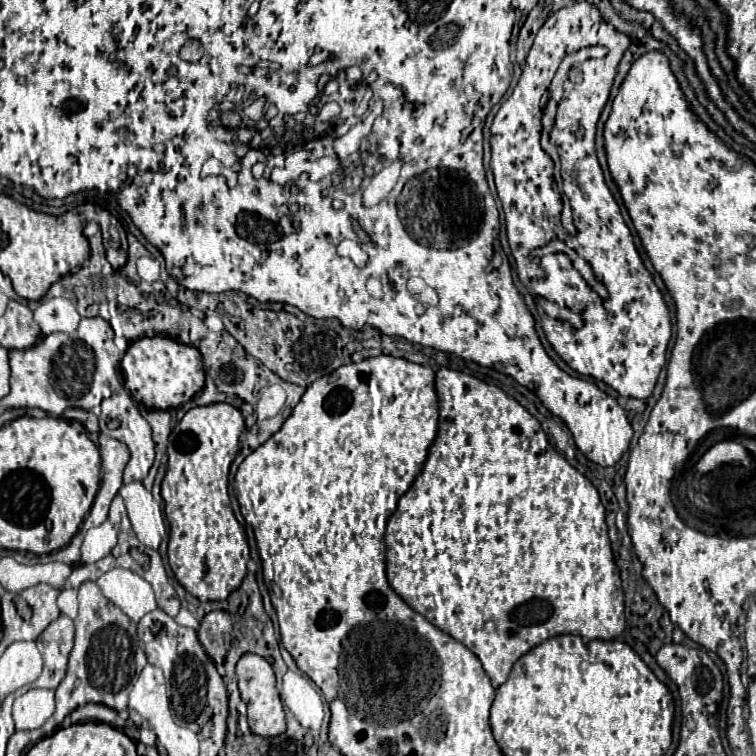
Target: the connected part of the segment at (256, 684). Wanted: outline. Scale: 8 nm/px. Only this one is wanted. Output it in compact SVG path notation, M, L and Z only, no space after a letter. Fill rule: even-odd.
M243 654L237 662L237 682L241 698L247 700L249 728L259 736L279 736L281 732L285 732L285 712L275 688L275 674L271 664L257 654Z

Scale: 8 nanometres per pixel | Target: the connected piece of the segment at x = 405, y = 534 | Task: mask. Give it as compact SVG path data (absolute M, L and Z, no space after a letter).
M439 368L435 372L435 390L439 398L439 432L435 442L429 448L427 460L423 464L423 470L411 484L411 488L399 498L397 510L387 520L385 530L385 546L387 546L387 580L391 588L421 616L425 616L431 624L435 624L439 630L447 632L461 644L465 644L471 652L477 654L481 660L487 676L491 678L493 688L499 688L513 664L535 644L559 634L579 634L585 642L587 640L613 640L625 630L624 592L621 588L621 578L617 572L617 566L613 562L611 542L607 536L607 524L605 524L605 508L599 500L597 488L579 474L547 440L545 432L541 430L541 424L537 418L533 418L515 398L507 396L497 386L485 384L483 380L477 380L475 376L461 374L457 370Z

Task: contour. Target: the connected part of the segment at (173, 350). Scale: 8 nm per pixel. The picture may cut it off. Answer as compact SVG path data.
M167 336L139 338L129 344L121 360L123 382L131 390L131 396L147 408L167 410L187 402L203 388L205 372L201 364L201 352L183 342L175 342Z

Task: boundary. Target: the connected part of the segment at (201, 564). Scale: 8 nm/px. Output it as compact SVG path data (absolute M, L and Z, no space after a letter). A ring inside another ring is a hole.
M227 402L197 406L191 408L171 430L167 444L169 462L167 474L161 482L161 496L165 500L165 518L169 522L169 566L179 584L201 602L225 600L235 588L239 588L247 572L249 560L247 536L229 506L227 494L229 466L239 452L239 436L243 428L245 428L243 414Z

